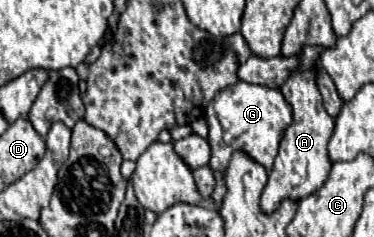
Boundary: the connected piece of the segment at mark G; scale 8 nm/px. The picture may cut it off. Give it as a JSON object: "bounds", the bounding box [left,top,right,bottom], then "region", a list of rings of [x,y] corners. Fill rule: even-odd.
{"bounds":[204,82,292,204],"region":[[[236,82],[232,86],[222,88],[214,96],[214,100],[206,106],[204,116],[210,126],[210,132],[208,132],[208,142],[212,148],[210,168],[214,170],[216,182],[218,182],[214,188],[212,200],[216,204],[220,204],[220,200],[224,198],[224,192],[226,192],[222,174],[228,166],[232,150],[244,150],[250,158],[254,158],[266,170],[272,170],[282,132],[292,122],[292,106],[286,102],[284,94],[278,88],[264,88],[258,84]]]}

